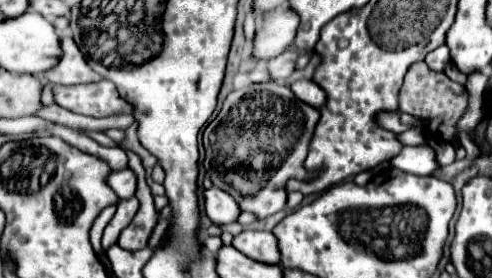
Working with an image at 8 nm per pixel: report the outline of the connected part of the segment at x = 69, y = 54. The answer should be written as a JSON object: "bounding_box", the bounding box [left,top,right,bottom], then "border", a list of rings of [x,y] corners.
{"bounding_box":[43,35,101,85],"border":[[[61,35],[61,45],[63,45],[63,57],[59,65],[43,73],[47,81],[53,81],[57,85],[77,85],[101,79],[93,69],[89,69],[83,53],[79,51],[71,35]]]}

